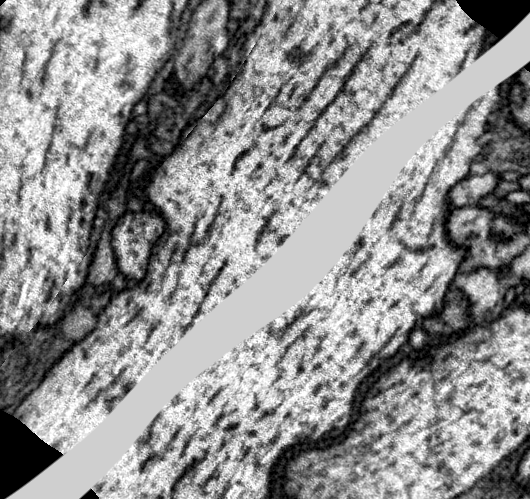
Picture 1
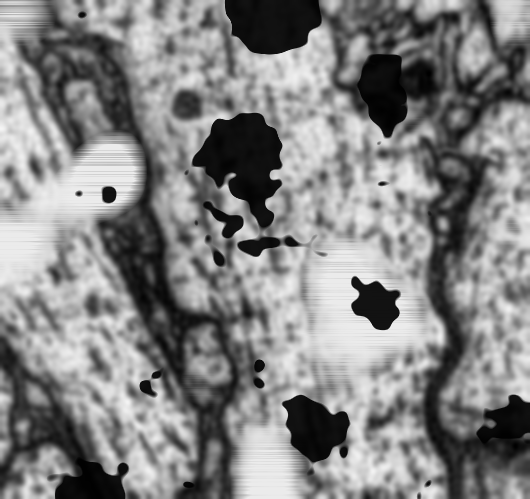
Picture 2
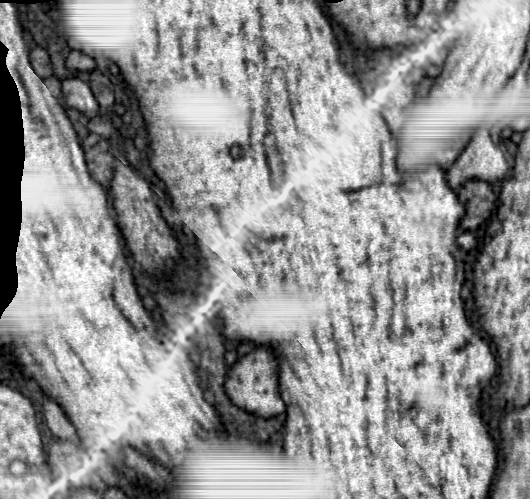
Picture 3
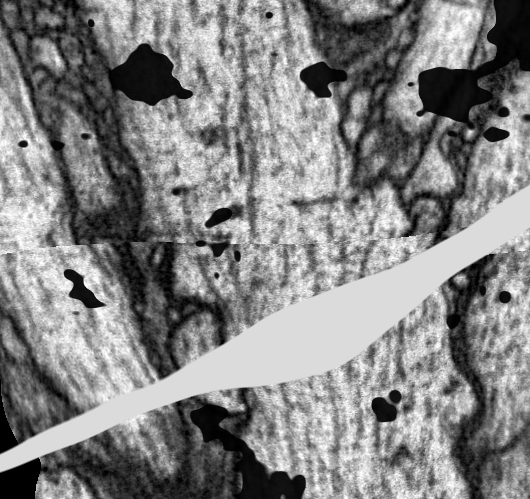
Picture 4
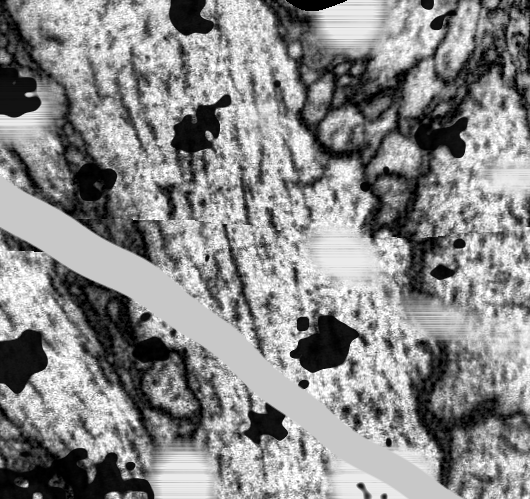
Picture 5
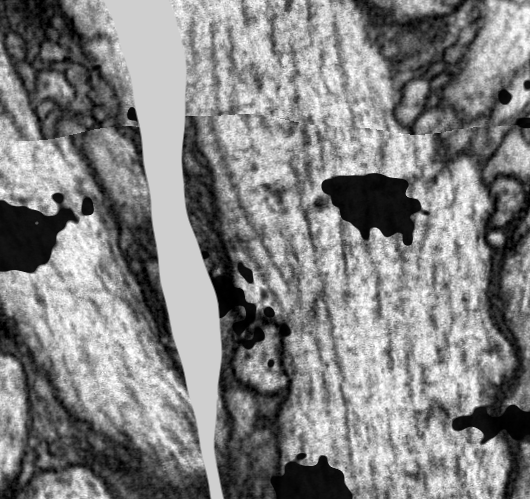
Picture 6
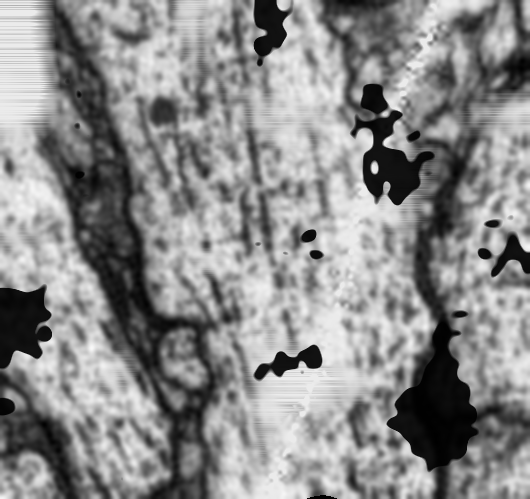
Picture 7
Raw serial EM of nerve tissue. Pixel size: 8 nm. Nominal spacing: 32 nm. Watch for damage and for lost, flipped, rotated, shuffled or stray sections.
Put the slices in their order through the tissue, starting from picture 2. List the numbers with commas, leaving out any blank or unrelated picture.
2, 7, 1, 5, 6, 4, 3

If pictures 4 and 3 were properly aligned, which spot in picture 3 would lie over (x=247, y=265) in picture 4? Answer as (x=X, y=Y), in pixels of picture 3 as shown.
(x=275, y=277)

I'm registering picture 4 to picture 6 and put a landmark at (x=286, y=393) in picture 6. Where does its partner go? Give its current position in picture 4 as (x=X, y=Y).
(x=245, y=419)

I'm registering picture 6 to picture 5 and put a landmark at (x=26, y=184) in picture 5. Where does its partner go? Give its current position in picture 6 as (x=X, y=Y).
(x=94, y=190)

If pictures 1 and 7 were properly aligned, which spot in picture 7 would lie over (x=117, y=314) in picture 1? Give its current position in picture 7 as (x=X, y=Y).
(x=216, y=422)

